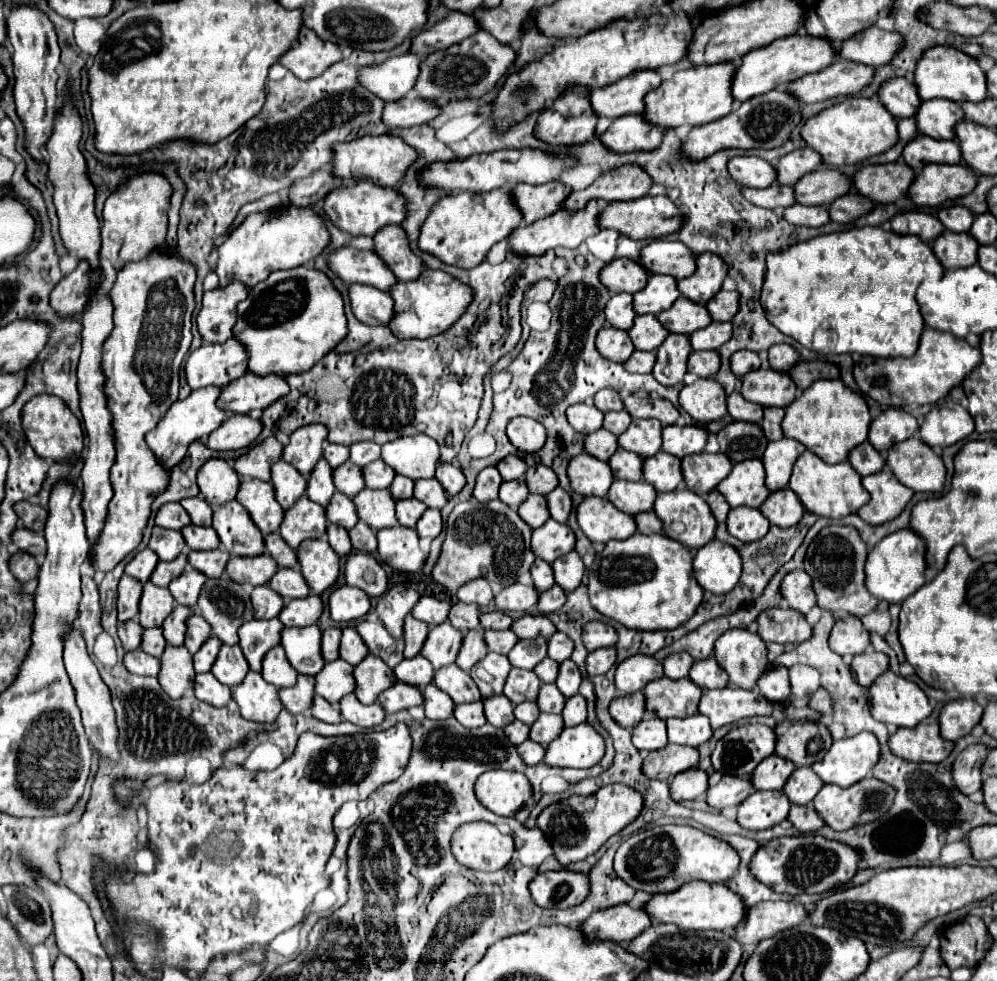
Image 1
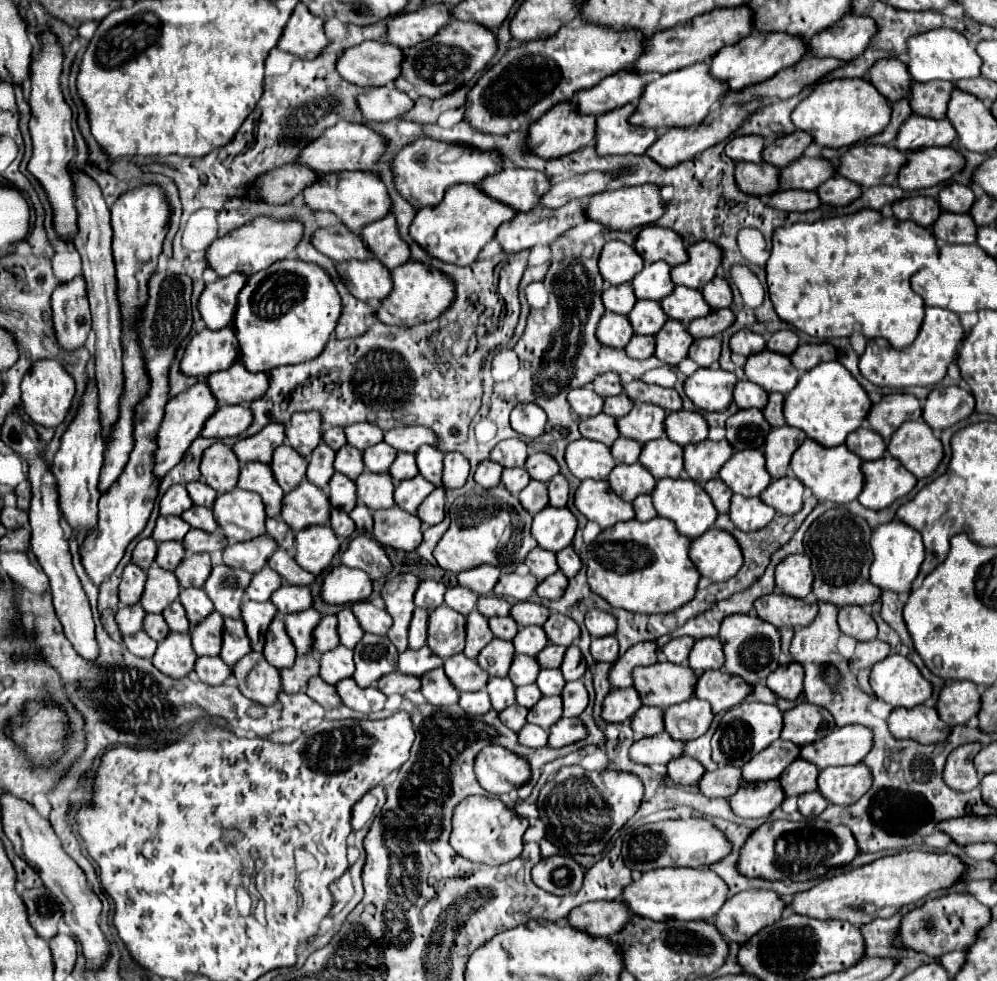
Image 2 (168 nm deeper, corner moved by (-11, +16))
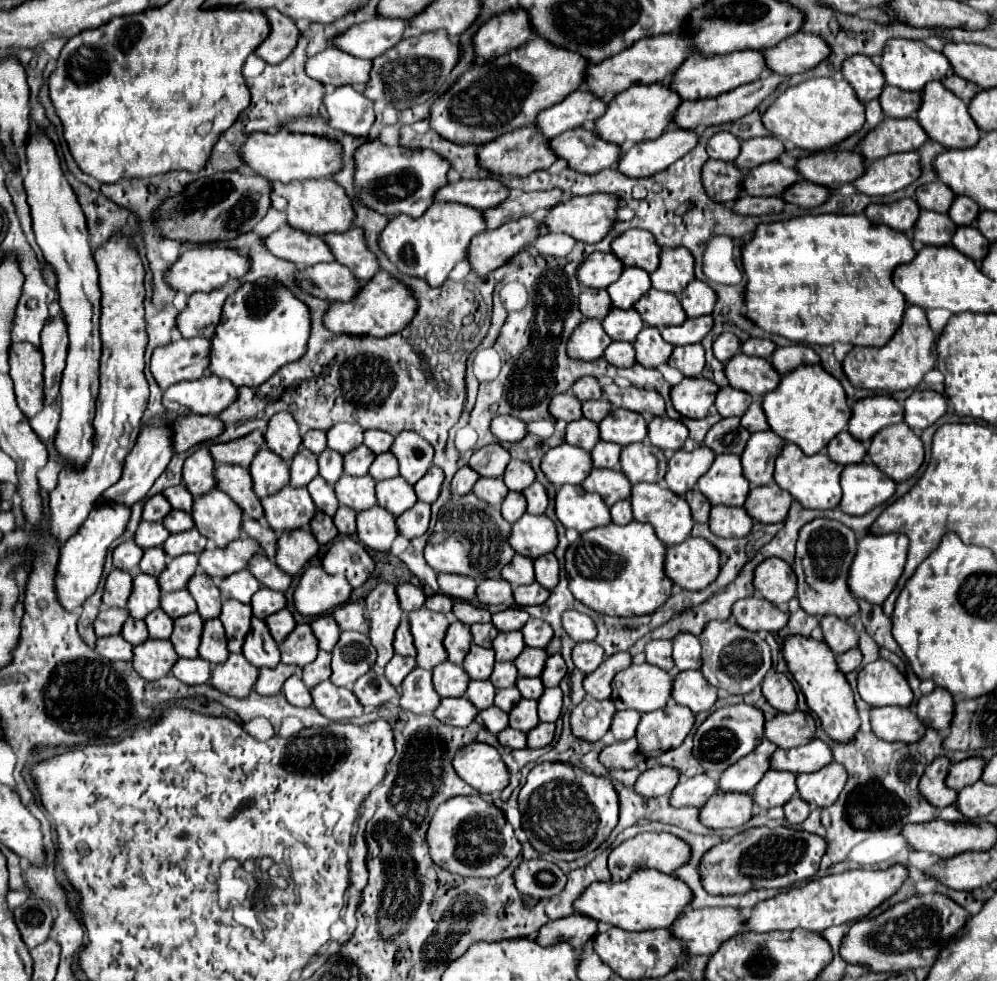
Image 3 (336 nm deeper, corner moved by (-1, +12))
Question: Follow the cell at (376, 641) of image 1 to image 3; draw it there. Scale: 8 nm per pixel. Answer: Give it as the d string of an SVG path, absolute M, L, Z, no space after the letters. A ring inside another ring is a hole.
M348 602L332 612L340 630L356 630L362 634L370 632L370 622L364 618L364 606L360 602Z

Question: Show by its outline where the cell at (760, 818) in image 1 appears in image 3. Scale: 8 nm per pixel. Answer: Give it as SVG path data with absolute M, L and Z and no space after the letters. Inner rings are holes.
M716 792L700 810L708 828L736 828L752 818L754 798L748 792Z

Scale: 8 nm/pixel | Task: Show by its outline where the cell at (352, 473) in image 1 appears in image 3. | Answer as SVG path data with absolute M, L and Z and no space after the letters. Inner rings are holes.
M326 448L320 456L318 456L318 464L320 464L320 476L330 484L334 486L342 474L344 474L344 456L336 450L330 450Z

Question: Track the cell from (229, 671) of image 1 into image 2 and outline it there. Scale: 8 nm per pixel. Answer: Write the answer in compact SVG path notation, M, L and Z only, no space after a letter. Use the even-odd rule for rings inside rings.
M224 620L220 658L228 666L234 666L248 652L252 652L252 648L250 648L250 640L248 640L248 636L244 632L242 620Z

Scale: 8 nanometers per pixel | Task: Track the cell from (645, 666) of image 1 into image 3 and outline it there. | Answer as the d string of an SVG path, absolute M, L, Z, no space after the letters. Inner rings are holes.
M616 652L612 656L608 656L594 672L586 674L584 690L596 700L610 698L612 678L616 676L616 672L628 668L630 664L632 664L632 656L628 652Z

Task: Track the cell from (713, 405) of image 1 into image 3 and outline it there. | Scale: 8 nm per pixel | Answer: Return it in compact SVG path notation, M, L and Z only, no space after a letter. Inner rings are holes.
M684 378L670 392L674 408L684 418L704 418L714 406L718 386L708 378Z

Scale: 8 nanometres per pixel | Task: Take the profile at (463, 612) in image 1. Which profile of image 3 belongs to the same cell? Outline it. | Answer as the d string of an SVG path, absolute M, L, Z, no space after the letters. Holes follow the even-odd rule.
M432 594L428 600L426 600L426 608L428 610L432 610L432 612L442 612L442 614L448 614L448 612L452 612L452 608L454 608L454 600L450 598L450 596L446 596L446 594Z

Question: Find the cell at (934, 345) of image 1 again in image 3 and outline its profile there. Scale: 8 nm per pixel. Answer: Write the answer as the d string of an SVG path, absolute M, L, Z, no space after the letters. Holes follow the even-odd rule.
M910 306L904 314L904 322L900 330L894 334L894 338L886 346L882 348L854 346L854 350L848 352L848 356L844 358L842 366L854 388L888 390L888 392L916 388L922 382L924 374L930 372L936 364L936 356L932 354L934 342L936 342L936 334L926 320L924 308Z

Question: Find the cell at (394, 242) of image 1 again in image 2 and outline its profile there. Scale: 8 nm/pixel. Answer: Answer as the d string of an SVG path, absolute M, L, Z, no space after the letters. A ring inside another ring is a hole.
M392 214L362 228L360 238L368 246L372 256L376 260L380 260L388 270L394 270L396 266L410 260L408 244L404 240L400 240L396 220Z

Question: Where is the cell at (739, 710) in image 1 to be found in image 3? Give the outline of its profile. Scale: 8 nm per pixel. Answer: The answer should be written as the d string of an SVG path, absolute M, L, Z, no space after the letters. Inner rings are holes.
M688 670L680 672L674 678L672 686L672 696L678 704L688 706L694 714L710 710L714 702L718 700L718 690L704 680L704 676L698 670Z

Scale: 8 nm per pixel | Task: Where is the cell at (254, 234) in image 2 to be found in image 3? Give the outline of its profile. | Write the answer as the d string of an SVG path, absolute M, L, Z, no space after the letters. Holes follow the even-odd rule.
M198 246L188 252L184 252L172 268L166 272L166 282L174 290L182 290L186 294L194 292L212 292L220 286L224 286L230 278L240 278L250 270L250 258L234 248L218 248L218 246Z

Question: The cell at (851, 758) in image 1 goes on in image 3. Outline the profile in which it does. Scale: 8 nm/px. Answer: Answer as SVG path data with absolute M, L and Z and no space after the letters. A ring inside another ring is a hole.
M814 738L812 742L808 742L800 748L788 748L788 750L778 748L772 754L772 766L770 768L802 774L816 772L816 770L828 766L830 762L834 762L832 748L826 742Z

